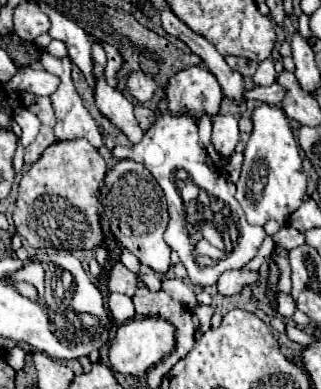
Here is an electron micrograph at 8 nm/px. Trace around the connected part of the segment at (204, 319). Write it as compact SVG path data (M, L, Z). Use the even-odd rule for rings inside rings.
M198 304L193 313L199 319L199 327L196 329L195 339L198 340L210 328L211 318L214 314L213 307L210 305Z

